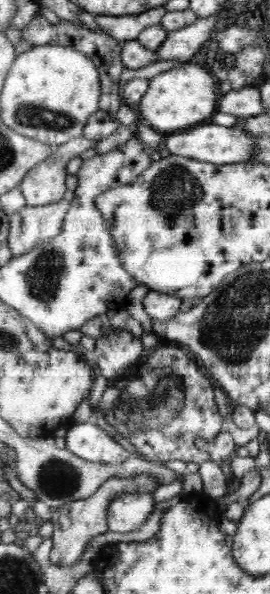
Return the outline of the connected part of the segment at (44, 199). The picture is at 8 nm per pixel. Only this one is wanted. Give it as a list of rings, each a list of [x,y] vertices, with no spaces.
[[[83,135],[63,145],[56,145],[54,152],[33,170],[29,170],[19,184],[26,206],[37,207],[57,203],[63,199],[66,188],[67,162],[90,149],[95,150],[98,142],[92,142]]]

